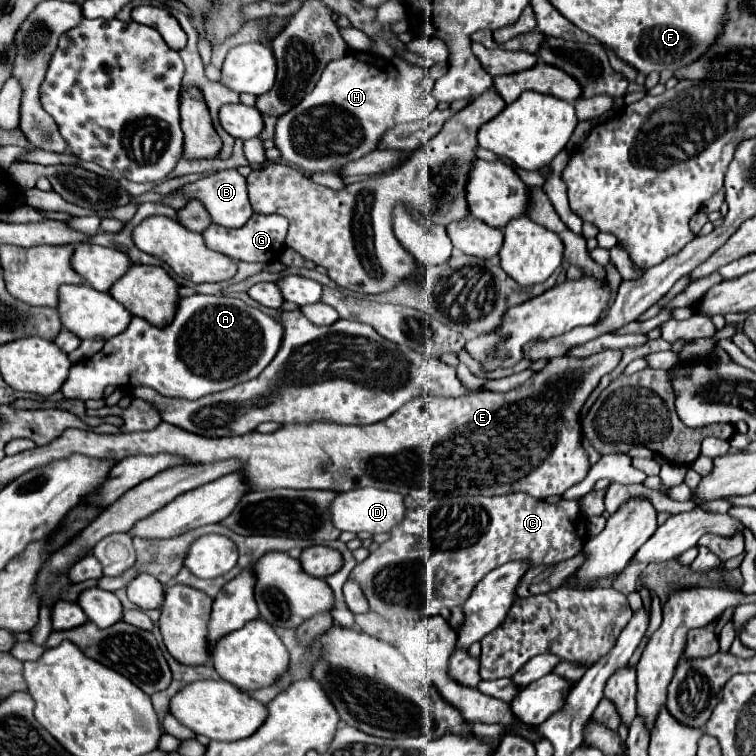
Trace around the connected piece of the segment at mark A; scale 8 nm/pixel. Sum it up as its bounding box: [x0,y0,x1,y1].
[61,295,283,401]

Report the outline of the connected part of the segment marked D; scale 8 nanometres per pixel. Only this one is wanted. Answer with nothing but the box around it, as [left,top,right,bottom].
[331,489,405,533]

